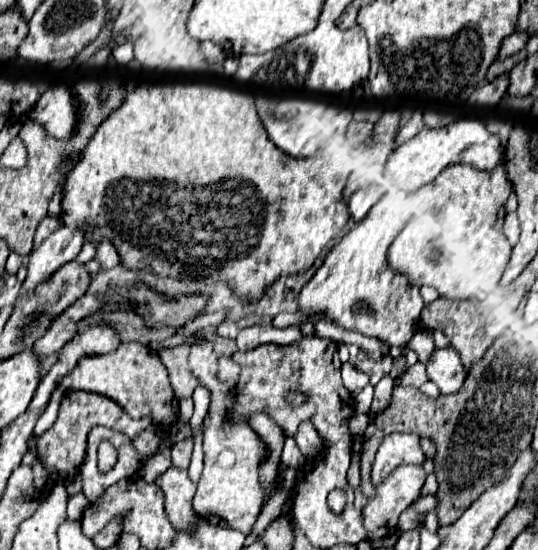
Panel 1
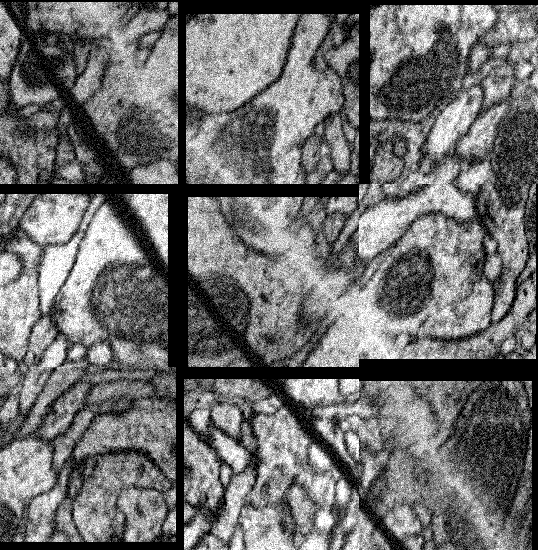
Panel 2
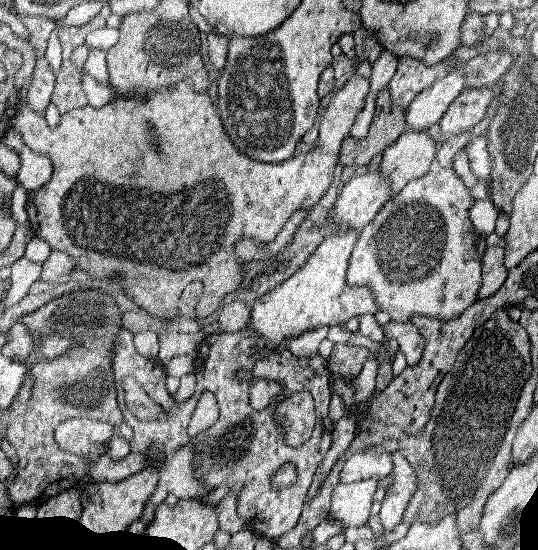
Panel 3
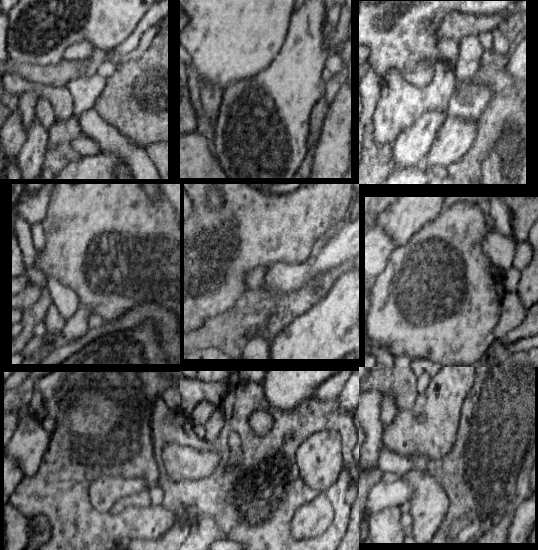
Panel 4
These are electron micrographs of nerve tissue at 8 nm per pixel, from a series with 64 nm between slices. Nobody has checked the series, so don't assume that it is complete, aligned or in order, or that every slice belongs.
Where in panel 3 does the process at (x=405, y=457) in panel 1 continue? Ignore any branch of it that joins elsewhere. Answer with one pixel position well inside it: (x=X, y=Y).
(x=361, y=466)

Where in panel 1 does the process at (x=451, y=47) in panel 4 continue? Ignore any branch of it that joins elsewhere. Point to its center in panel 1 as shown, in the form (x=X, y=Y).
(x=515, y=43)

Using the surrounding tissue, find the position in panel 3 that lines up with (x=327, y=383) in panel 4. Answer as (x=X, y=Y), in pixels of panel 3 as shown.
(x=304, y=343)

